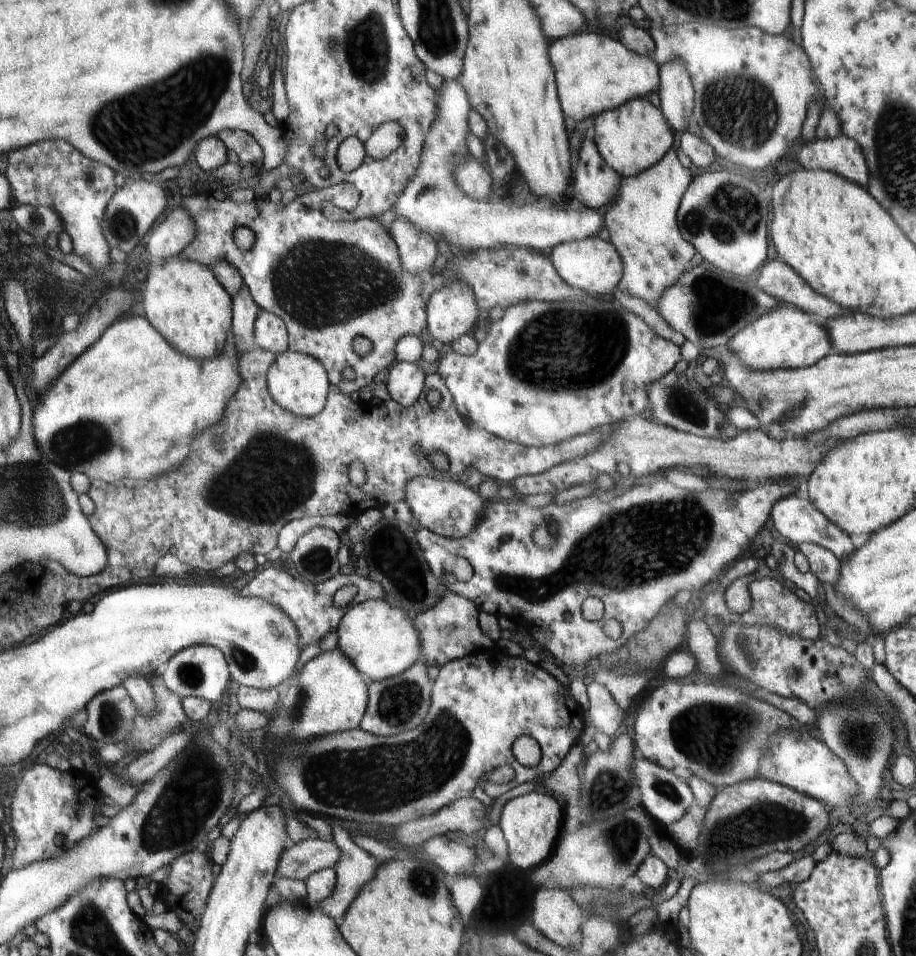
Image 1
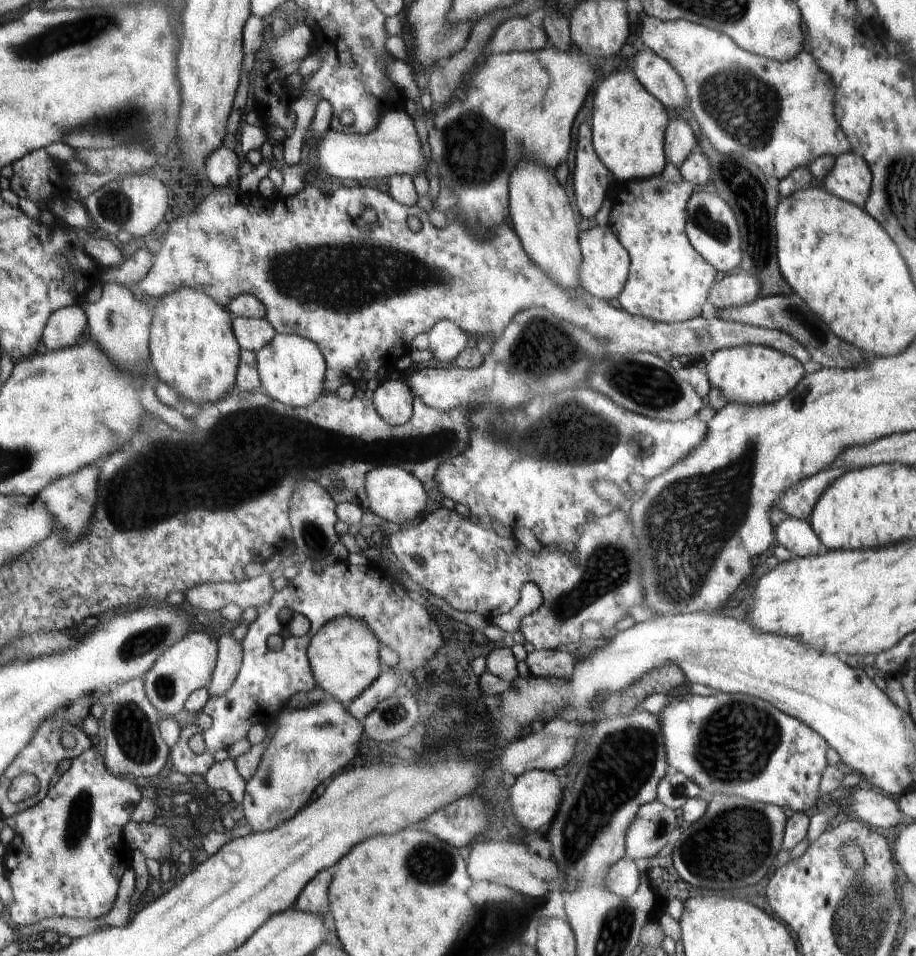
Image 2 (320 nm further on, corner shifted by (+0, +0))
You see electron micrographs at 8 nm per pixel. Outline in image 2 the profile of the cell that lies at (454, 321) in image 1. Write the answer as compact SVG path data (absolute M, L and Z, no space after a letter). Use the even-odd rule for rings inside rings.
M446 319L438 321L436 325L427 332L429 336L429 350L432 356L440 362L450 362L456 356L464 352L471 341L468 335L456 323Z

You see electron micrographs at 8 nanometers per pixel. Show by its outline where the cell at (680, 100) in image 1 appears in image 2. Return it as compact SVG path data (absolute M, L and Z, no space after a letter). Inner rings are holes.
M681 113L682 118L678 120L669 120L669 128L665 130L665 155L674 164L680 168L683 160L698 147L698 140L694 137L690 126L687 124L687 114Z

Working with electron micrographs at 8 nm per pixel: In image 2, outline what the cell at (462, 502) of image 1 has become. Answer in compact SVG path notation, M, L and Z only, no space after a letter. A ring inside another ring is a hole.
M384 465L374 469L366 476L366 492L368 492L365 510L370 510L394 524L406 526L426 504L426 492L418 478L402 467Z

